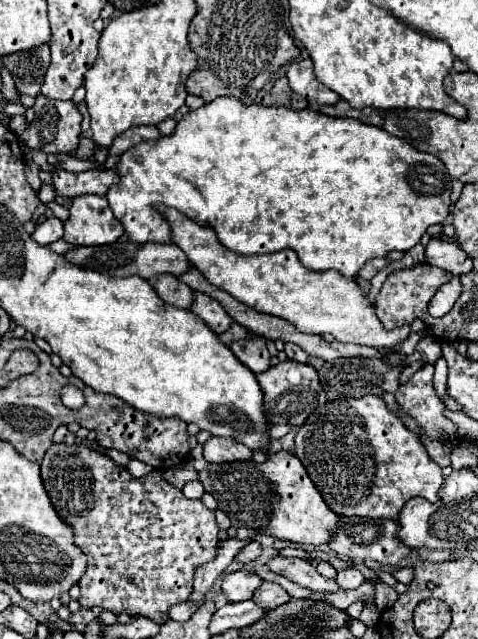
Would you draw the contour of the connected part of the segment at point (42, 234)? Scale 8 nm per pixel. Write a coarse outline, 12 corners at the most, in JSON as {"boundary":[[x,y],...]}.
{"boundary":[[56,216],[36,226],[32,238],[46,246],[62,238],[62,222]]}

